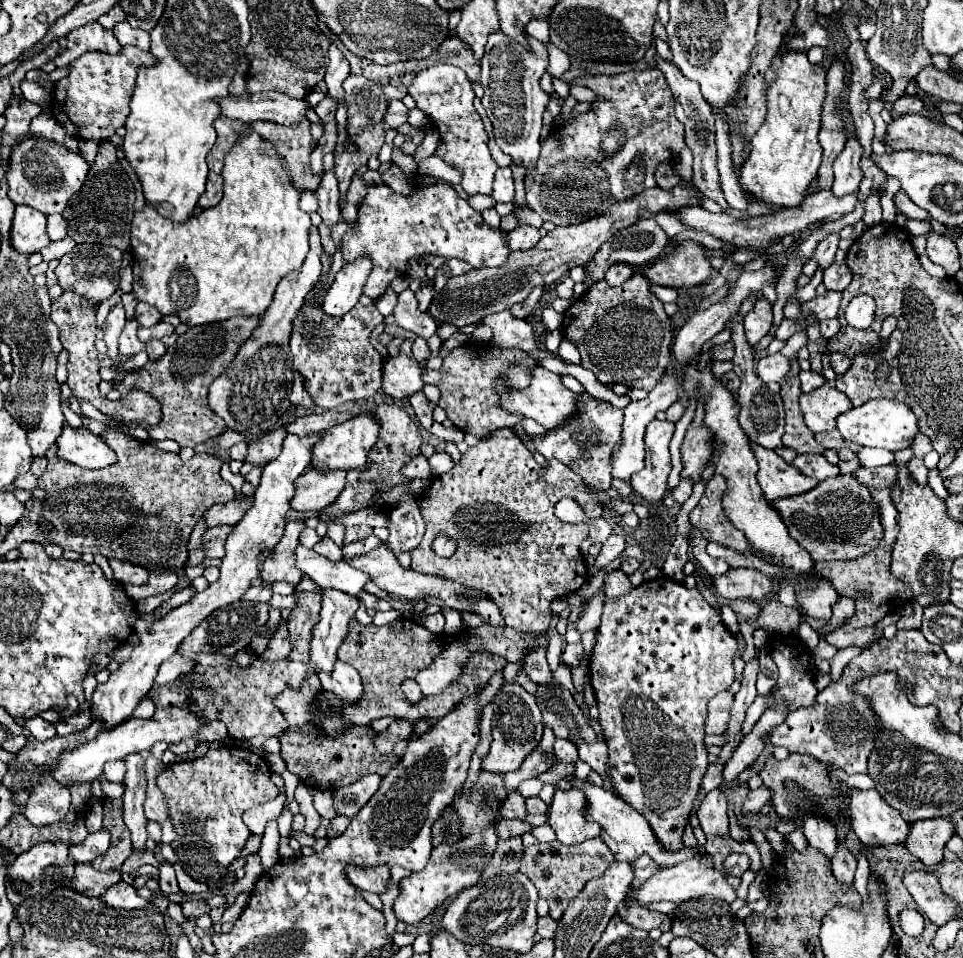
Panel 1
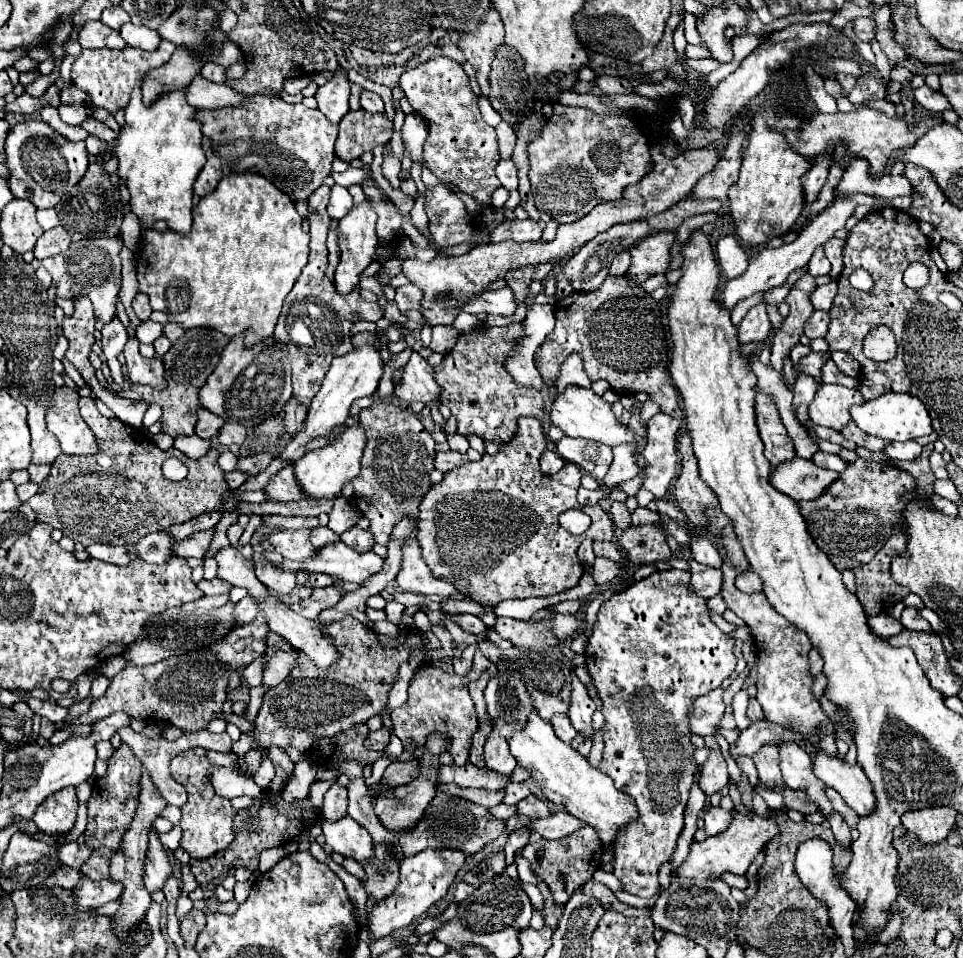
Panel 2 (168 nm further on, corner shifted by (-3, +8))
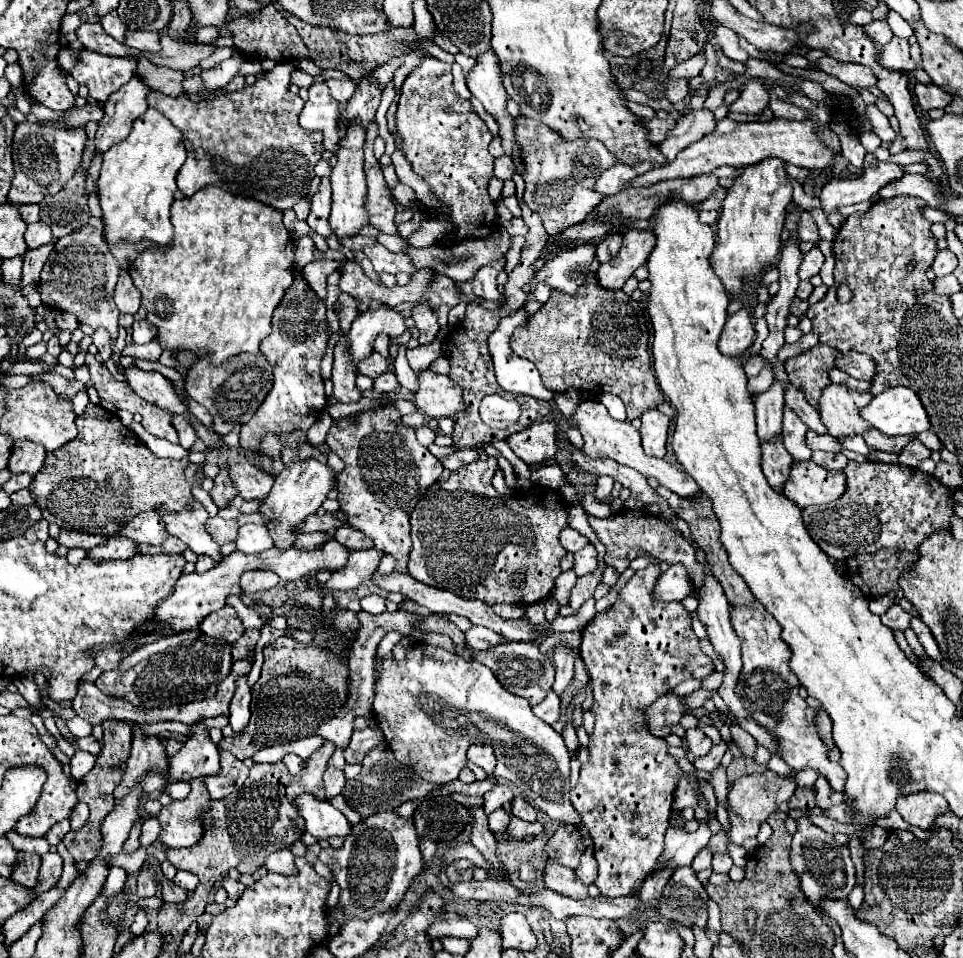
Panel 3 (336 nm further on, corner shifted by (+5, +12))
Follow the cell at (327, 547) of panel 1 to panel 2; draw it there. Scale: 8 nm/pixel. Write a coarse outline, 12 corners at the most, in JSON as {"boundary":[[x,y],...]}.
{"boundary":[[322,526],[312,530],[312,542],[318,548],[334,544],[340,534]]}

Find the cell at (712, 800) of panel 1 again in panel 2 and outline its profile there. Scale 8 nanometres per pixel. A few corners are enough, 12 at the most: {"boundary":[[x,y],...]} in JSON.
{"boundary":[[720,750],[702,766],[700,788],[710,798],[728,786]]}

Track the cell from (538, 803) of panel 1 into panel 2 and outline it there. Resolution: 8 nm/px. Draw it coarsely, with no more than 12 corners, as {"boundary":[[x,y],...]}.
{"boundary":[[528,796],[518,804],[518,814],[548,818],[544,800]]}

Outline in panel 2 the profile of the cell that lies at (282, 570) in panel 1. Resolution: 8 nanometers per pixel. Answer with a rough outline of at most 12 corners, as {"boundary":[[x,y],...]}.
{"boundary":[[256,562],[256,576],[266,588],[288,594],[296,586],[292,570],[274,562]]}

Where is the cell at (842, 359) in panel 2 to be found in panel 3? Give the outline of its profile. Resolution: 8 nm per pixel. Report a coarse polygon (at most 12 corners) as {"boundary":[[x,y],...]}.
{"boundary":[[848,352],[836,366],[856,380],[872,380],[876,362],[860,352]]}

